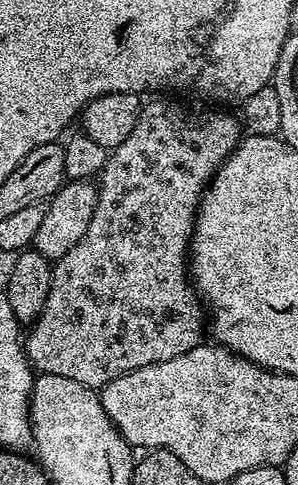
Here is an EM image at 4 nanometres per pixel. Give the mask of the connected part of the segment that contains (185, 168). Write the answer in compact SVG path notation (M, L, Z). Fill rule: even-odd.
M157 97L154 103L146 102L137 115L135 127L127 133L127 141L108 152L105 168L99 173L97 183L97 200L95 213L91 213L91 222L87 225L87 233L83 233L80 241L75 241L71 249L61 259L52 264L53 276L47 292L43 309L28 328L23 339L25 356L30 364L42 375L55 377L71 377L71 381L79 381L79 385L87 385L94 389L105 387L115 377L123 377L135 369L143 369L147 365L155 365L159 361L171 361L171 357L179 357L179 353L187 353L191 349L202 346L201 334L207 331L207 311L203 306L192 282L187 281L187 260L189 245L193 241L193 226L197 223L197 209L201 206L201 196L213 174L221 162L237 148L243 138L243 127L236 114L228 115L225 109L209 109L213 111L192 111L189 107L180 107L173 97Z

